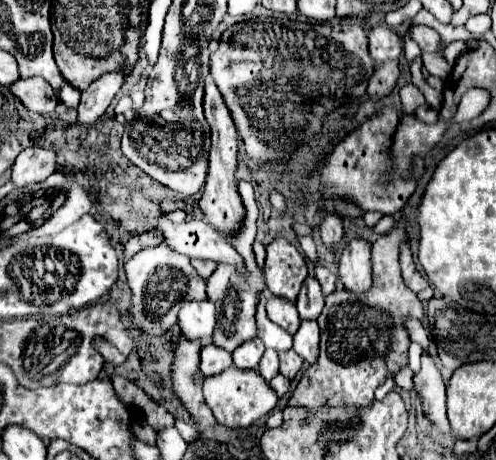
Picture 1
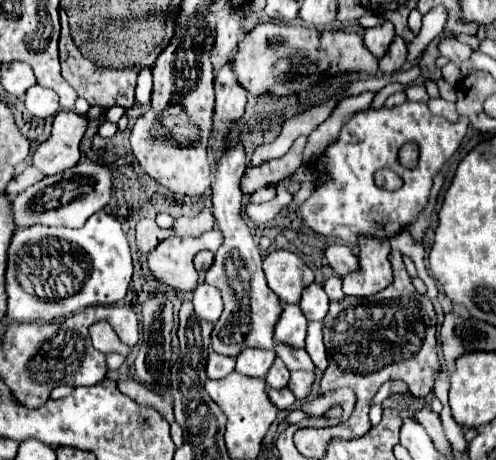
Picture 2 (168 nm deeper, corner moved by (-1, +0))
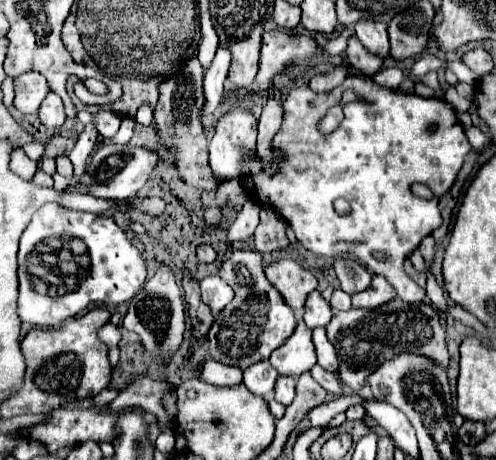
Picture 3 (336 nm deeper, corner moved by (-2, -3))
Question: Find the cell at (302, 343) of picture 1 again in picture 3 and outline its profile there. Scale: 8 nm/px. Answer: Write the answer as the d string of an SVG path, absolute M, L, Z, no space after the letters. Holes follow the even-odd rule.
M315 328L313 330L313 344L315 344L315 350L317 350L317 364L323 366L329 372L337 372L339 358L337 358L335 348L331 346L331 342L325 334L325 328Z

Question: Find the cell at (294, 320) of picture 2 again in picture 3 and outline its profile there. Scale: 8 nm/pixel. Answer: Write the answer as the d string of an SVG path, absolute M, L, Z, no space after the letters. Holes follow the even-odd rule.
M301 318L297 322L295 334L283 346L279 346L279 350L271 354L269 362L279 374L291 378L309 372L317 364L315 346L311 342L311 330L305 326Z

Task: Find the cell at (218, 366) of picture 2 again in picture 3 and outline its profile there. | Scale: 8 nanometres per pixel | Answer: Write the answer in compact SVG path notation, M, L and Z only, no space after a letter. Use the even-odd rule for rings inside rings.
M209 358L203 366L201 378L213 386L237 386L243 380L243 372L235 370L233 366L223 366Z

